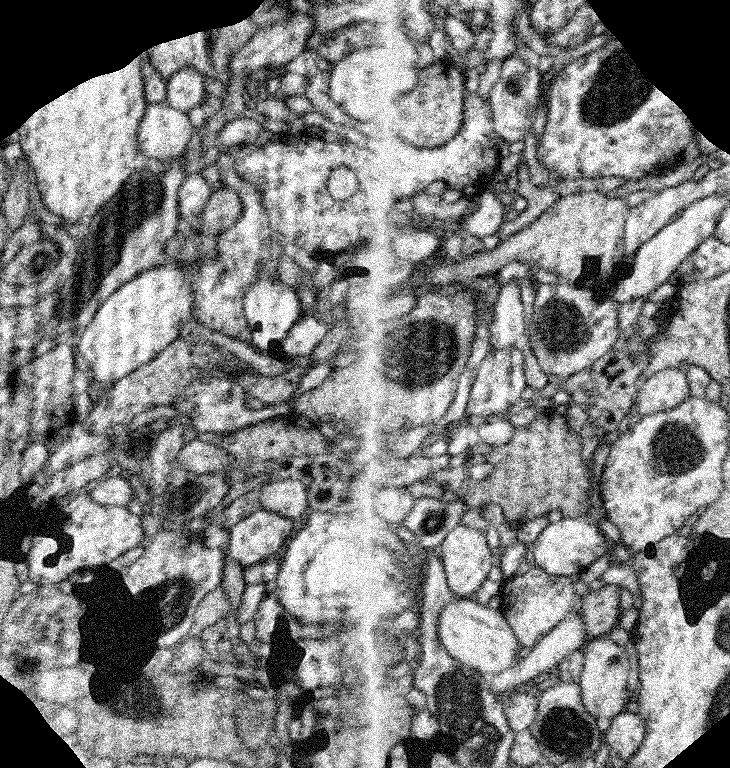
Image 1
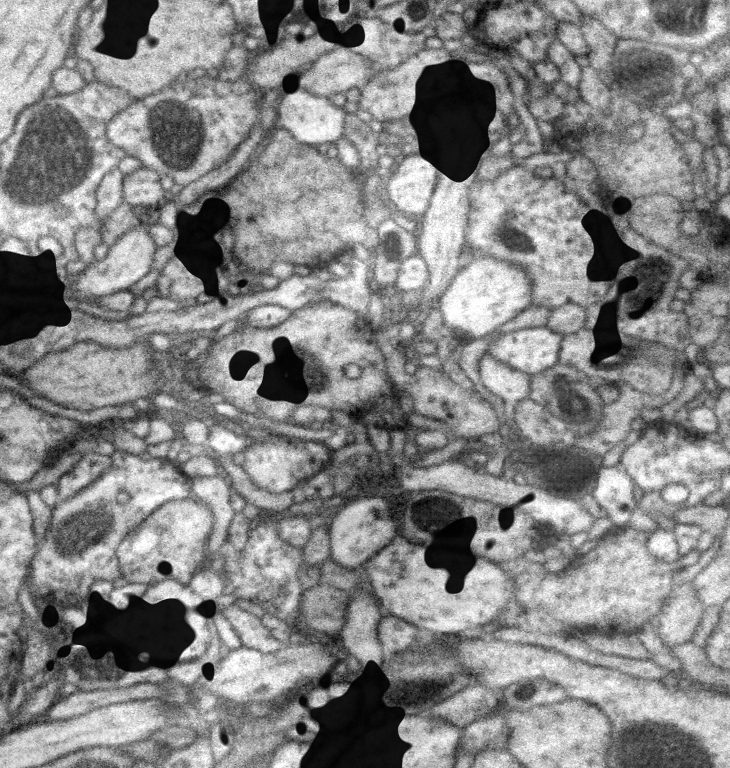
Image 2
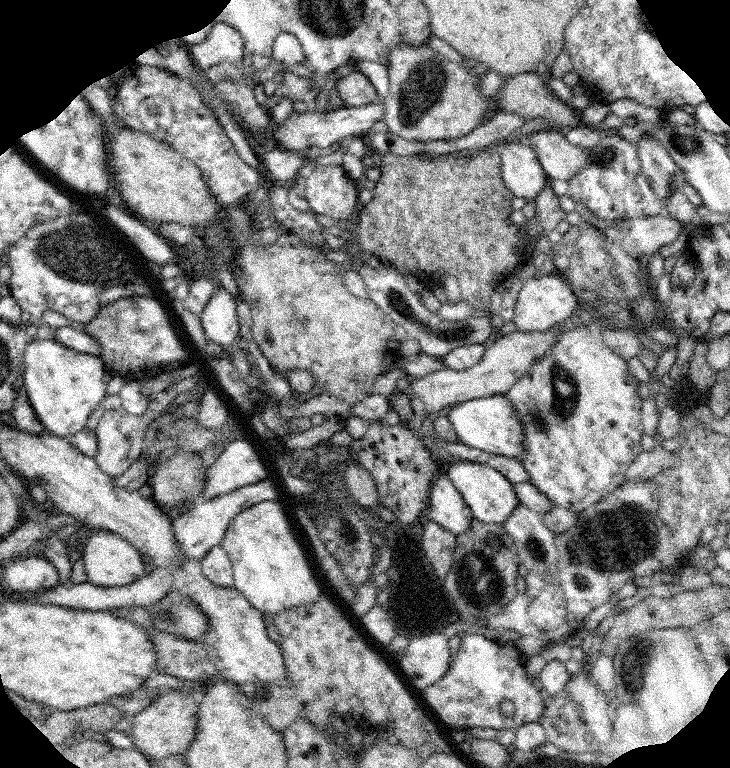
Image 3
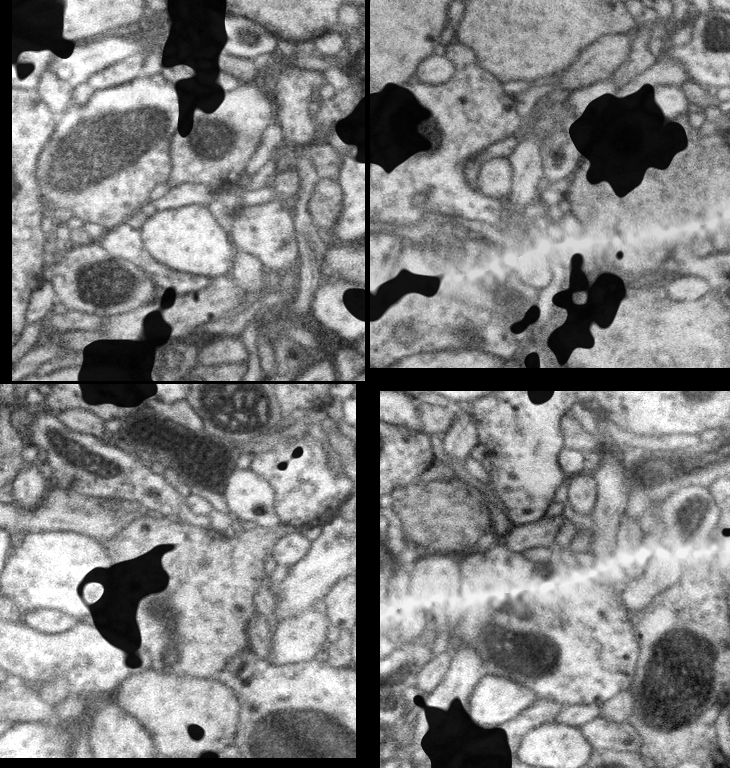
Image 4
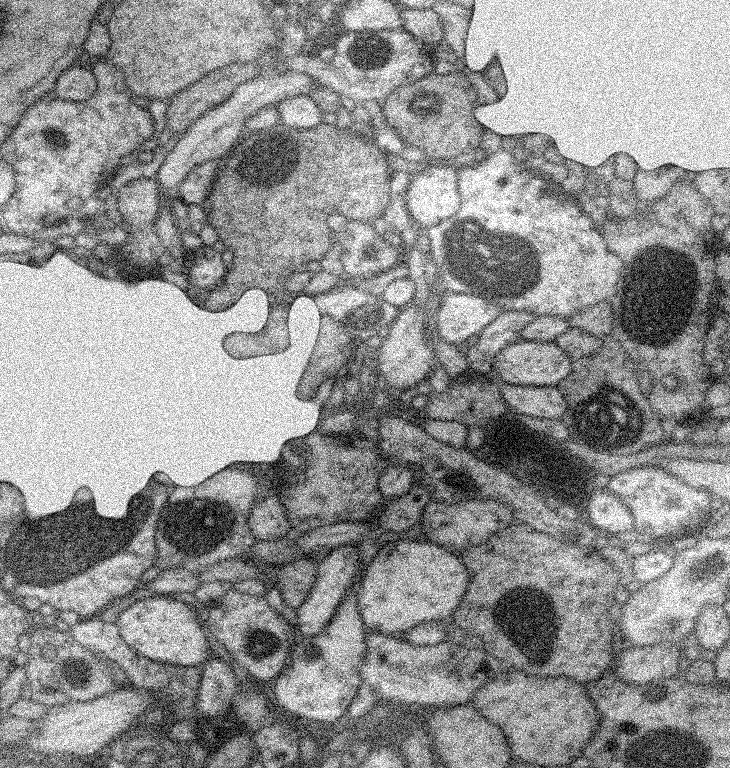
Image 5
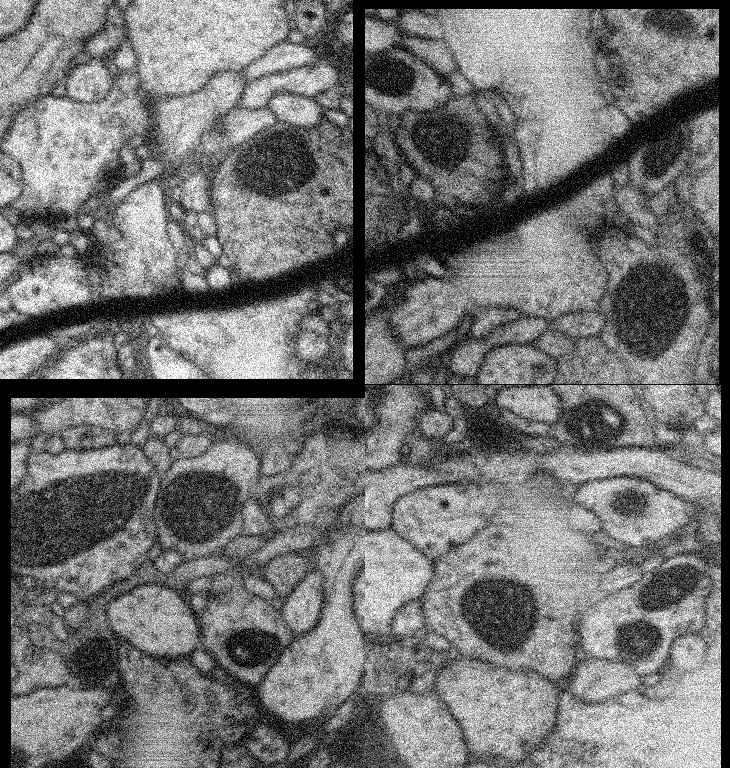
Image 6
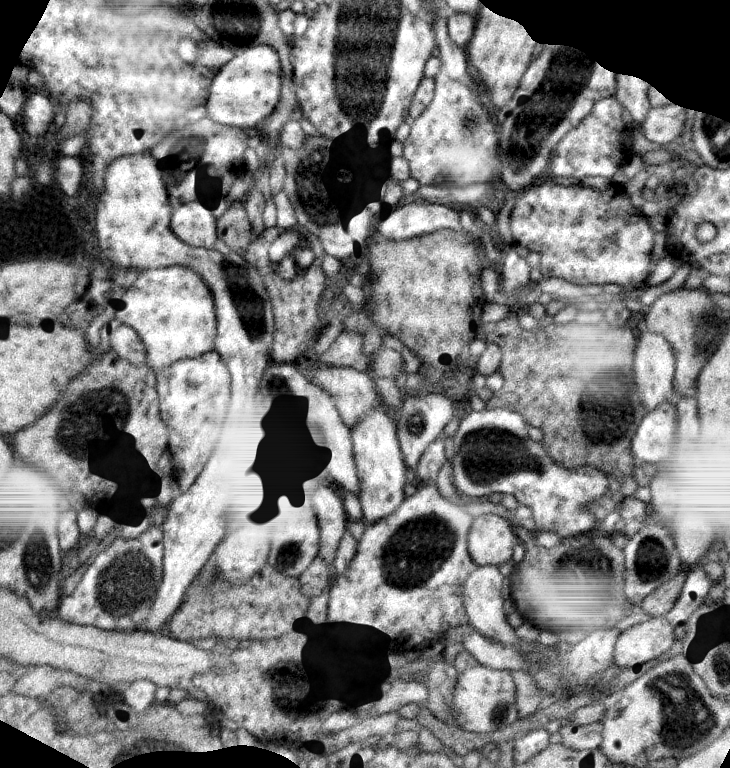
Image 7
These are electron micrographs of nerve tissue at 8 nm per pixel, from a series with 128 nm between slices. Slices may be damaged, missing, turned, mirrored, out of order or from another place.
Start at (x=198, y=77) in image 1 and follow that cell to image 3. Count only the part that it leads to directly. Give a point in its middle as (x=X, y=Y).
(x=31, y=575)

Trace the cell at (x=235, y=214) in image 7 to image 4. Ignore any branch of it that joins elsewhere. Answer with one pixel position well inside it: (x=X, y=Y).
(x=325, y=203)

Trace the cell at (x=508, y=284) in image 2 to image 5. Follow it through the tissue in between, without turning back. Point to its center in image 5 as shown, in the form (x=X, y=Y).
(x=459, y=316)

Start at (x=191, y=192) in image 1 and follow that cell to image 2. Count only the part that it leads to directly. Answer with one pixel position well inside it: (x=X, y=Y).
(x=394, y=635)

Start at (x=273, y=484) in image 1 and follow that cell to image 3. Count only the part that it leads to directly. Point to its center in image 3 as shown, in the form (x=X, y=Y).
(x=446, y=507)

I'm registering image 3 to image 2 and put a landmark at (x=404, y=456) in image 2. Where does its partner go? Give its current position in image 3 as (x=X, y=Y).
(x=321, y=473)

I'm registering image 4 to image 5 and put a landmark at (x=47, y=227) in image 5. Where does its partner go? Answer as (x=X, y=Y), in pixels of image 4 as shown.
(x=406, y=212)

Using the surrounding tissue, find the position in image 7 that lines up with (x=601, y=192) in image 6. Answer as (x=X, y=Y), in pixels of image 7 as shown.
(x=412, y=690)

